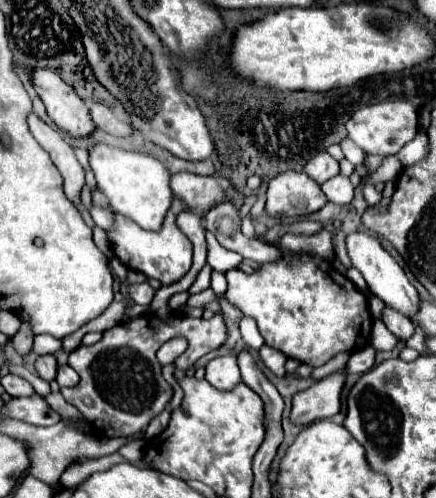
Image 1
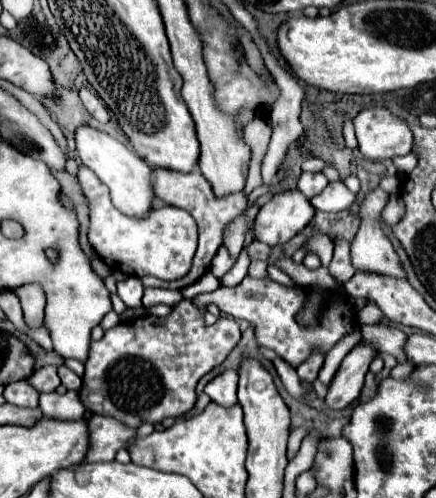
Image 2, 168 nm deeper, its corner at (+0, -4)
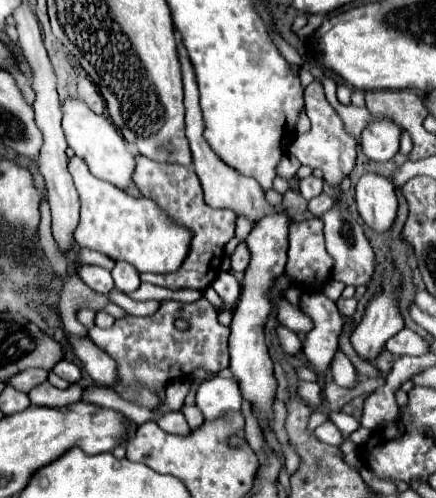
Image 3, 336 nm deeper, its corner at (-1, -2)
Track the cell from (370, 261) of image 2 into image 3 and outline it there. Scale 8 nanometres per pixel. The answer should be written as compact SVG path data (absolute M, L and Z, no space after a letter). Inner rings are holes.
M365 173L357 183L357 209L375 231L387 231L397 215L395 185L377 173Z

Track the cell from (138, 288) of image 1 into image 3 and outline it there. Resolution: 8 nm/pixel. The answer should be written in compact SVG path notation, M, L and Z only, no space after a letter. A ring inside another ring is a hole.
M117 261L115 267L111 269L111 277L115 281L115 289L119 289L123 293L135 291L139 287L139 283L141 283L137 269L127 261Z

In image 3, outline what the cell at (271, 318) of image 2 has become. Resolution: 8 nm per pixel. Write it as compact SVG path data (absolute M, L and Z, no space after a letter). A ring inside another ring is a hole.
M279 325L277 327L277 335L279 335L279 341L281 341L281 347L285 349L285 353L289 353L289 355L297 355L297 353L301 353L301 341L297 339L297 335L293 333L293 331L289 331L289 329L285 329L283 325Z

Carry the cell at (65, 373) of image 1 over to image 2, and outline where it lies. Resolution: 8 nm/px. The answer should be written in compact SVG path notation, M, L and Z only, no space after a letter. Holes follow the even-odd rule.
M60 365L60 367L58 367L58 377L60 377L60 381L62 381L62 385L64 385L66 389L78 391L80 385L82 385L82 379L80 379L74 371L70 371L66 365Z

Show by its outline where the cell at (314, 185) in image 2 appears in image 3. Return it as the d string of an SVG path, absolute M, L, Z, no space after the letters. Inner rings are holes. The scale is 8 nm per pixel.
M313 175L305 177L305 179L301 179L299 189L301 189L301 195L309 201L309 199L313 199L313 197L317 197L317 195L323 193L323 179L317 179Z

